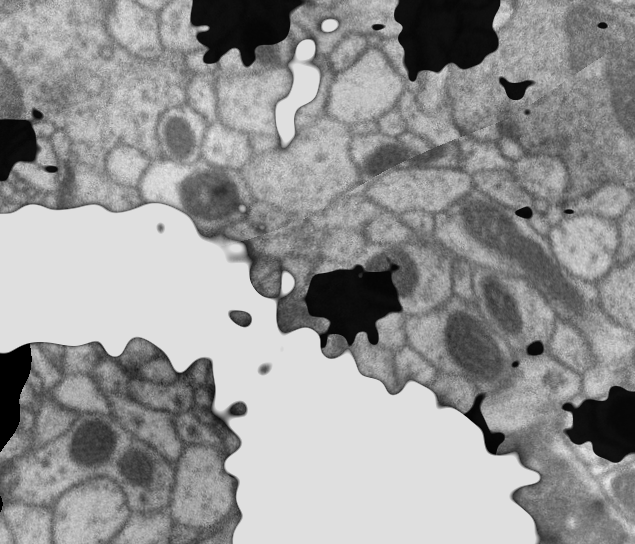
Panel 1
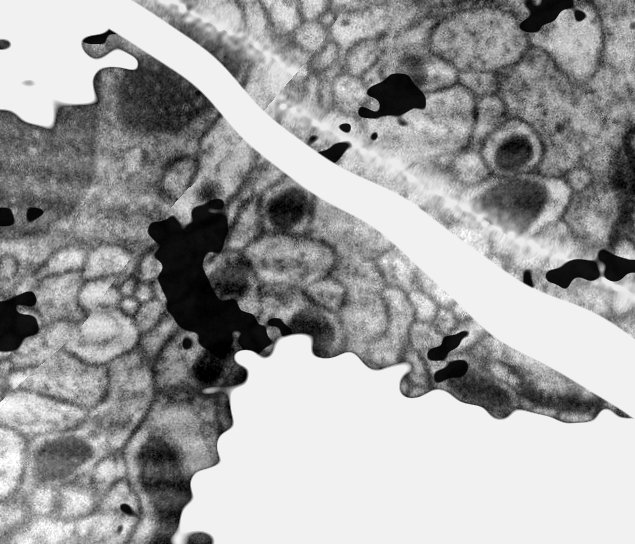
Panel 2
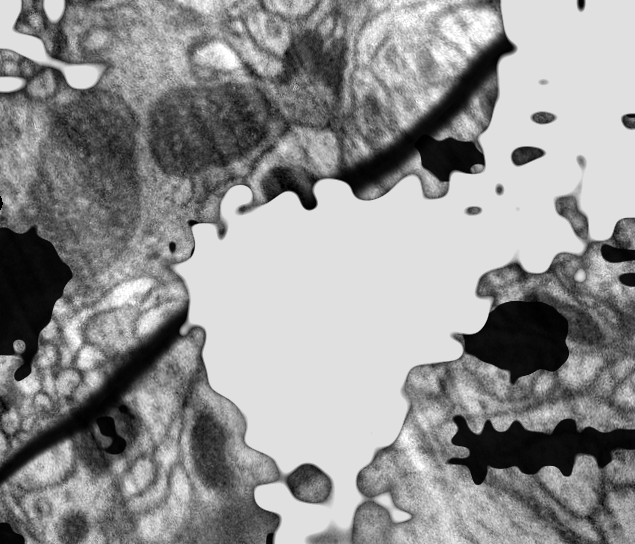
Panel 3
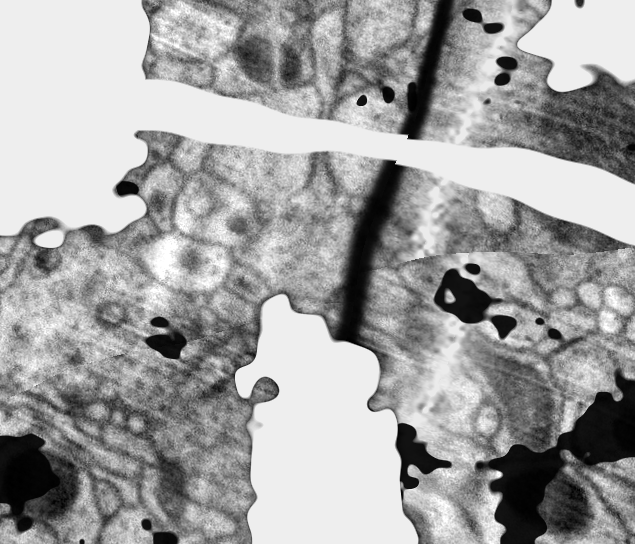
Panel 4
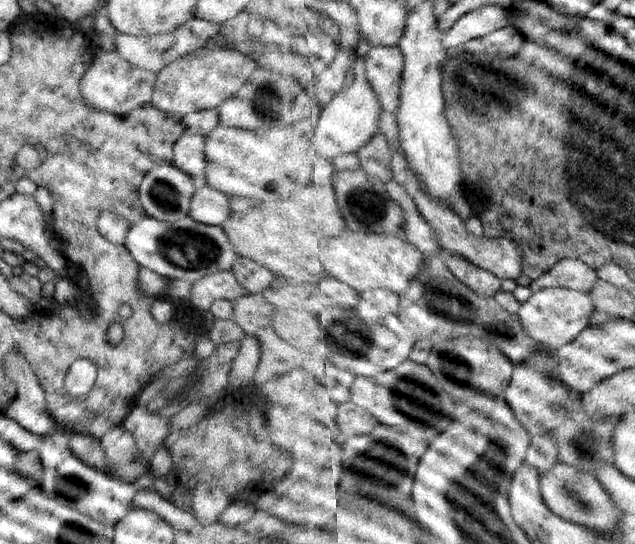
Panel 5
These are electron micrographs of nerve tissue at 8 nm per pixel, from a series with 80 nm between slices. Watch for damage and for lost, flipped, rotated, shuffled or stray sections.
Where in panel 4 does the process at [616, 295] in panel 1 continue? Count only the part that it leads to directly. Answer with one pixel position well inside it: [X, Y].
[600, 366]

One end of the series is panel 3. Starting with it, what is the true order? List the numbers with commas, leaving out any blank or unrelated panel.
3, 2, 5, 1, 4

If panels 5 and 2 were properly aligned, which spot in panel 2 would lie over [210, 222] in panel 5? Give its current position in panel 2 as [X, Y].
[468, 181]

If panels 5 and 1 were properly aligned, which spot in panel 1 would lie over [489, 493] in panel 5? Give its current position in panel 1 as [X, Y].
[553, 433]

